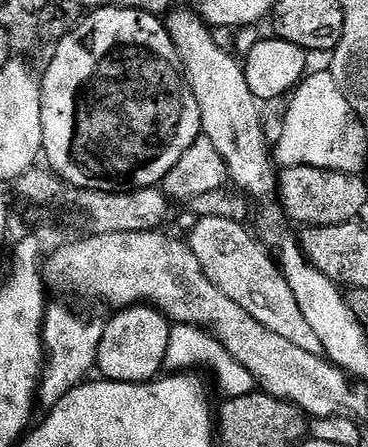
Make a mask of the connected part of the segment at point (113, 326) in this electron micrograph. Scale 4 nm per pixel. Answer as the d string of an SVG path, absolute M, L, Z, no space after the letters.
M131 305L128 309L117 310L110 322L102 325L102 338L98 348L97 372L105 380L119 381L120 383L132 383L133 385L145 385L147 381L155 380L163 372L168 355L168 335L171 322L156 309L149 305Z

